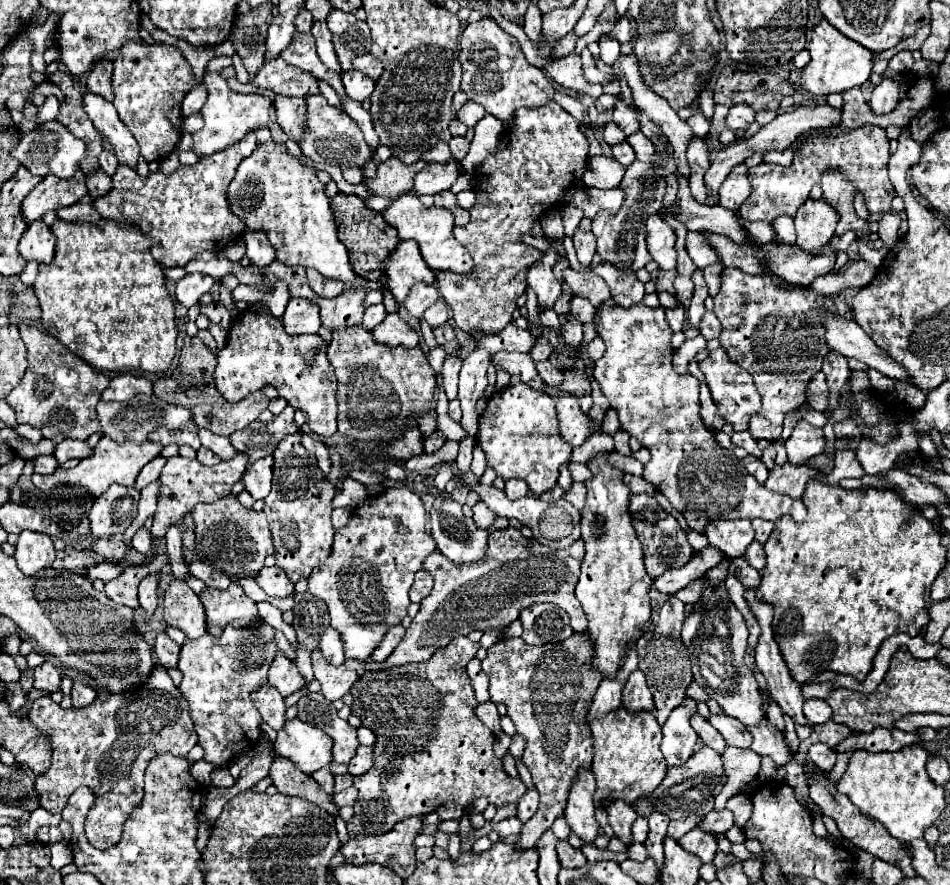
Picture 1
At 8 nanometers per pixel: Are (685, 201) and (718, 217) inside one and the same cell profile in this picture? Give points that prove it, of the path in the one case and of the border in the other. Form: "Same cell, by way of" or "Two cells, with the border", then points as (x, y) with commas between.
Same cell, by way of (701, 212)

